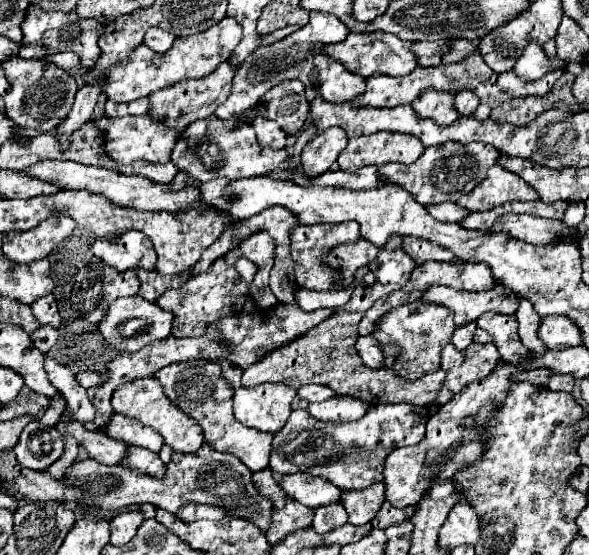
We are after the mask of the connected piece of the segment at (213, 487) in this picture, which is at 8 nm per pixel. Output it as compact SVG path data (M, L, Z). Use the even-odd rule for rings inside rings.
M202 445L196 453L174 453L170 463L166 465L166 477L154 481L154 477L142 477L142 473L130 473L120 465L108 467L94 459L74 461L74 469L66 473L66 481L62 481L62 493L58 493L58 503L62 505L84 505L100 511L116 511L122 507L152 503L170 513L176 513L186 503L204 503L222 507L230 517L246 517L254 521L254 525L266 535L272 527L272 503L258 493L252 485L252 471L238 461L238 457L228 453L218 453L210 445ZM78 465L86 465L86 469L78 469ZM250 501L260 501L250 511Z

